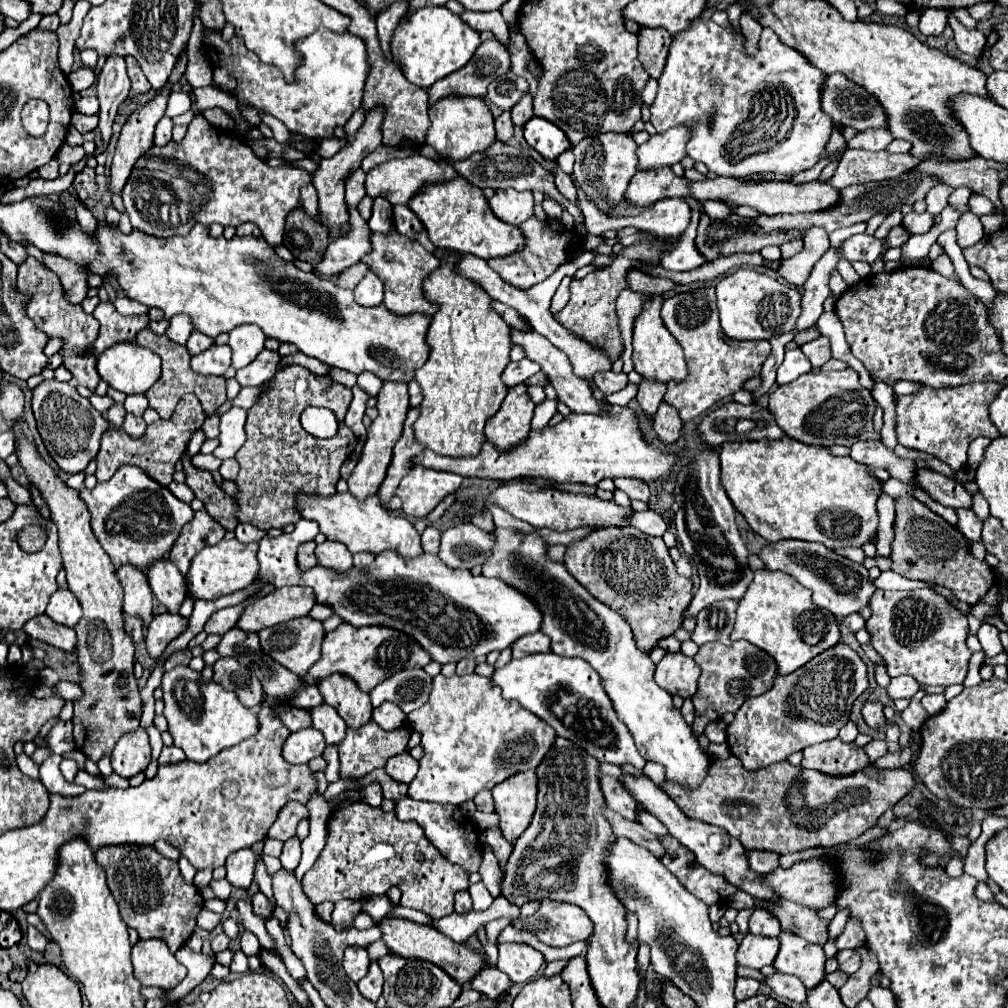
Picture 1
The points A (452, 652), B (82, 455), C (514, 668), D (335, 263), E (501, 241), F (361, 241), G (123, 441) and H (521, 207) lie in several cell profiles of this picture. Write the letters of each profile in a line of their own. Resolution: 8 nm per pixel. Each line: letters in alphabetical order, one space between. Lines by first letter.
A
B
C
D F
E
G
H

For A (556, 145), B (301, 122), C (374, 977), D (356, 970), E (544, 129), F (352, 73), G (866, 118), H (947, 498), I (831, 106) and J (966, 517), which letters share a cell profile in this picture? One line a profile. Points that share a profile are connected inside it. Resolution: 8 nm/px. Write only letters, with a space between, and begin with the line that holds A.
A E
B F
C
D
G I
H
J

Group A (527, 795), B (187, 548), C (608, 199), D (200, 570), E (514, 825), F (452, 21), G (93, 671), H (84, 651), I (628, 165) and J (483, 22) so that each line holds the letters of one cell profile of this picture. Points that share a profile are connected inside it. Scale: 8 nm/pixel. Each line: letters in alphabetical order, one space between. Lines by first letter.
A E
B
C I
D
F
G H
J

